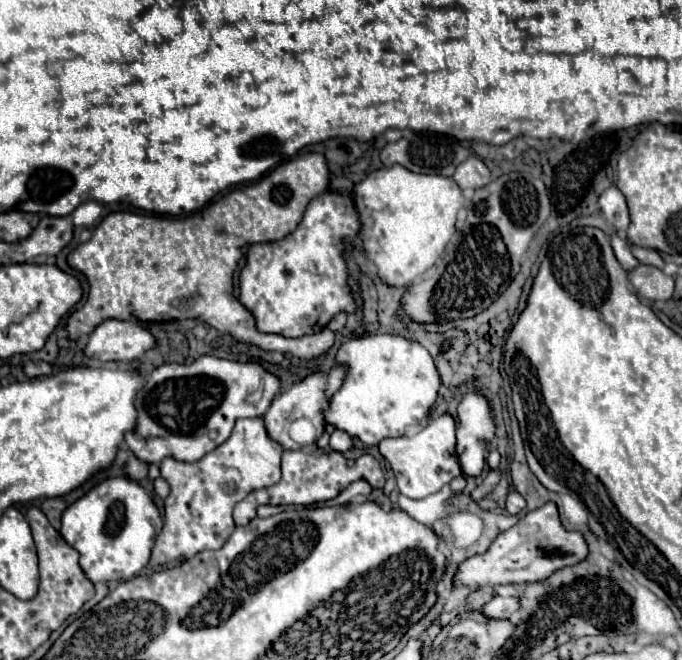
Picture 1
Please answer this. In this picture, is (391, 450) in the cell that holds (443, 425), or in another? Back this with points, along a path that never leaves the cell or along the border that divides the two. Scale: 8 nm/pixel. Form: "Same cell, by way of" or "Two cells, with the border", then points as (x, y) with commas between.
Same cell, by way of (397, 446)

